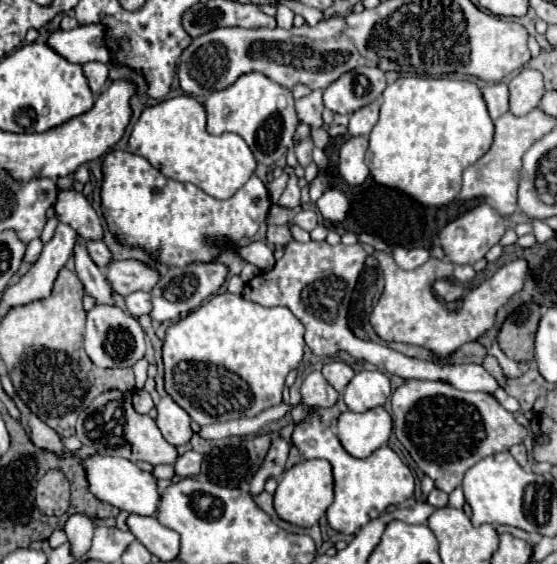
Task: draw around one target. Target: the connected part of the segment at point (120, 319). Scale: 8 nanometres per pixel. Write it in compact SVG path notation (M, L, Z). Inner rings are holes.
M96 304L88 312L88 322L86 322L86 338L84 338L84 348L88 358L102 368L128 368L134 366L140 358L144 358L146 352L146 340L144 340L144 330L138 324L134 316L124 312L122 308L114 304Z

